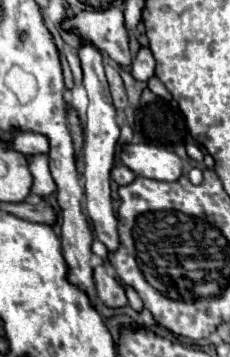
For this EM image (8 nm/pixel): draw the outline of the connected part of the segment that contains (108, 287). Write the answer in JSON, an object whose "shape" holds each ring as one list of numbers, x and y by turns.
{"shape":[[100,264,100,266,94,268,94,282,96,282,96,292,98,292,98,296,102,298,102,302,104,302,106,306,110,306,110,308,120,308,120,306,126,304,126,294,124,294,122,284,106,272,104,264]]}

